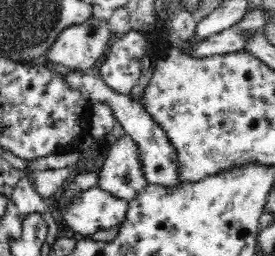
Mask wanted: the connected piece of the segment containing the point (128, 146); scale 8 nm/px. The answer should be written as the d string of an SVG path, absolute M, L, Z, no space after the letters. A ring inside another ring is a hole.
M125 136L111 145L100 169L97 188L114 198L132 201L146 187L136 142Z

